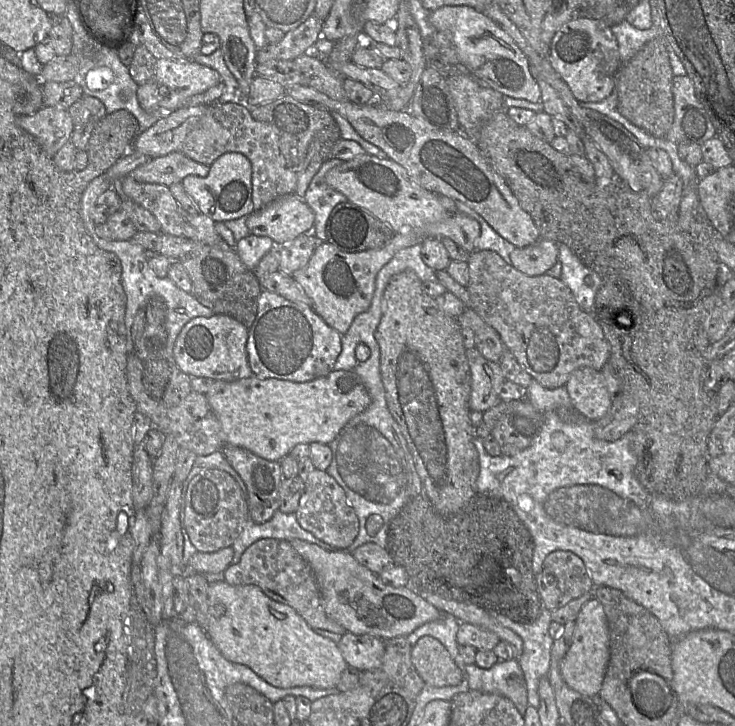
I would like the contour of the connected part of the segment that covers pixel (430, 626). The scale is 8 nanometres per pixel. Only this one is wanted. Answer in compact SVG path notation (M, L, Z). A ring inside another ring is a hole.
M442 614L439 619L427 622L415 629L406 639L411 646L423 636L431 636L437 639L447 649L455 663L462 669L464 663L458 654L456 641L458 625L459 621L456 617L450 614Z

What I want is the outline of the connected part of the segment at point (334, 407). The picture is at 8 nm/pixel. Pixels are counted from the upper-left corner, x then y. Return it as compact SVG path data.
M333 370L327 376L304 383L256 376L232 382L218 380L205 395L221 424L224 444L244 448L261 458L277 462L299 444L329 445L342 428L371 403L370 394L355 370Z

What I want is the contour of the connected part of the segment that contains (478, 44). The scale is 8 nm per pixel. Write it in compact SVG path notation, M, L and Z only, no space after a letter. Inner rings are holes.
M443 6L428 17L436 30L450 35L456 49L459 65L480 83L516 99L539 103L541 90L531 73L531 65L510 35L484 12L469 6Z

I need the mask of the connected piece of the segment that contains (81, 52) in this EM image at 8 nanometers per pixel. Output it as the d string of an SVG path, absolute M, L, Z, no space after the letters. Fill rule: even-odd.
M69 2L63 16L72 27L72 54L79 59L79 70L74 81L82 88L84 96L99 98L107 113L122 109L129 111L136 118L140 131L149 128L166 114L166 112L147 112L140 106L137 98L138 84L130 76L128 68L120 61L116 51L100 47L86 35L77 18L73 2ZM121 92L125 94L125 101L120 99Z

